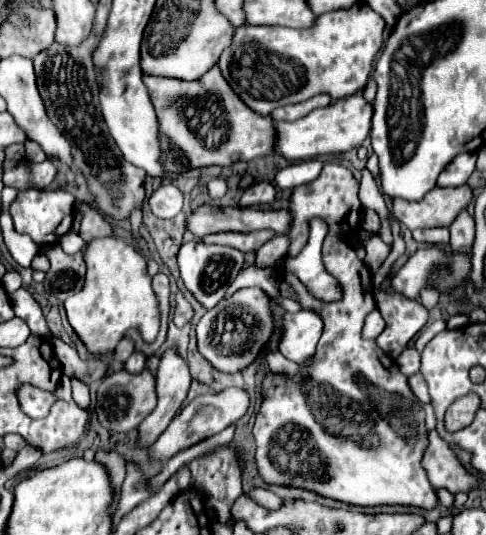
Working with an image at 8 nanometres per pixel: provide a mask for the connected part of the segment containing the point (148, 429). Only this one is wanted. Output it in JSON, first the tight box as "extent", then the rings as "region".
{"extent":[139,347,191,447],"region":[[[169,347],[161,355],[157,369],[157,407],[139,425],[139,445],[147,447],[167,429],[171,419],[181,409],[191,385],[191,373],[187,361],[179,355],[177,347]]]}

